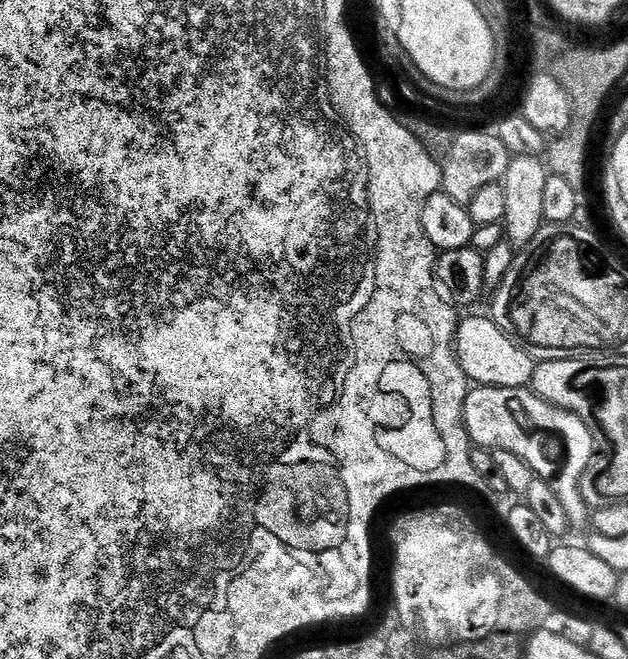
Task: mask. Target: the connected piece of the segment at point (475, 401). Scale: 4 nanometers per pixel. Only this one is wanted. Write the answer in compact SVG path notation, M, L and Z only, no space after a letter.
M473 387L462 405L462 423L468 431L469 441L473 445L481 444L486 450L501 448L513 452L532 471L533 477L555 481L558 476L556 460L564 456L564 448L578 448L577 442L566 438L578 436L562 436L560 432L516 432L516 418L512 412L516 412L516 406L508 406L508 388Z

